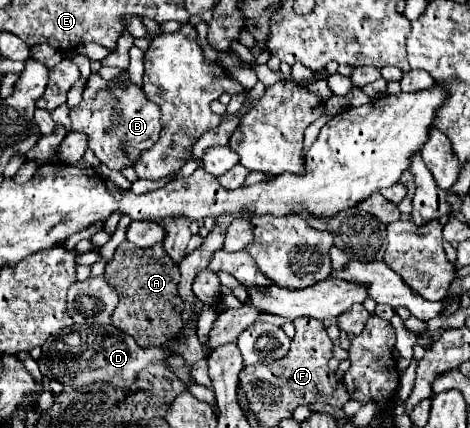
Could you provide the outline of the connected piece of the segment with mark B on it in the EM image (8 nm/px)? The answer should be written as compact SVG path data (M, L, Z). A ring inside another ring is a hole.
M98 73L90 75L84 89L84 99L70 111L70 119L72 131L86 133L90 149L108 169L114 171L132 167L134 157L150 149L150 145L158 141L160 133L160 107L152 103L138 85L130 83L126 89L118 89L118 85L114 85L114 93L110 93L110 81L102 79Z

